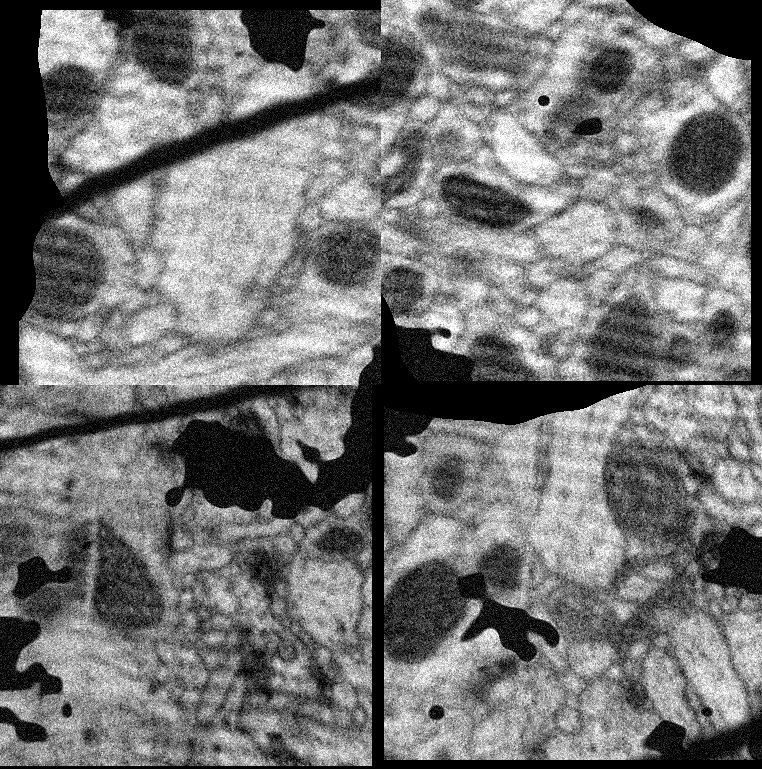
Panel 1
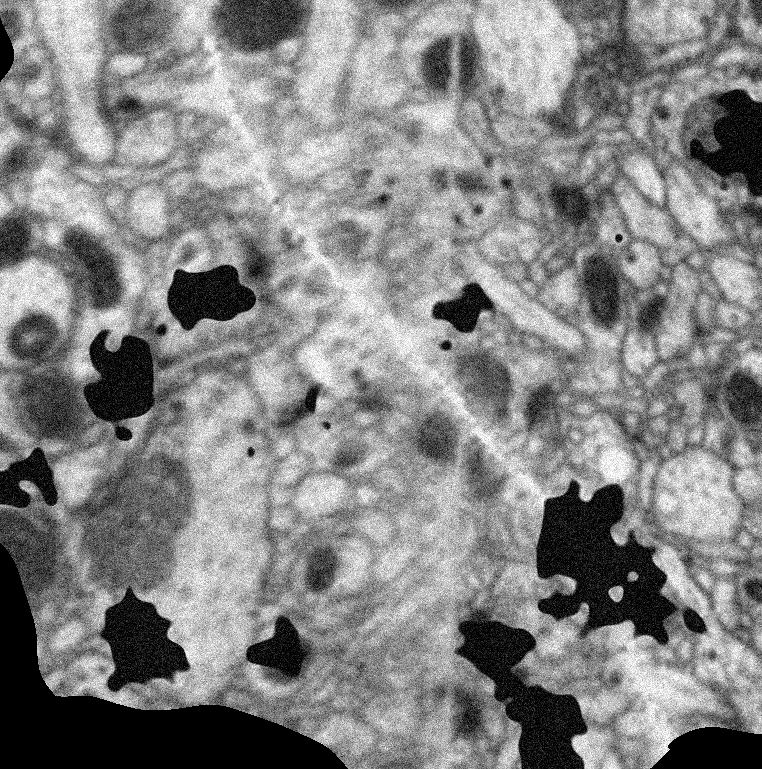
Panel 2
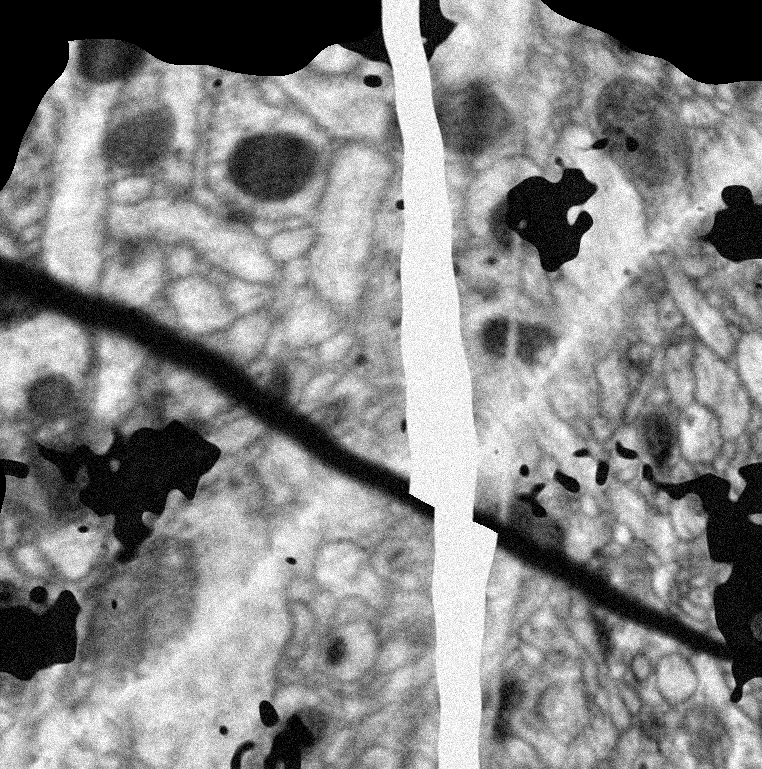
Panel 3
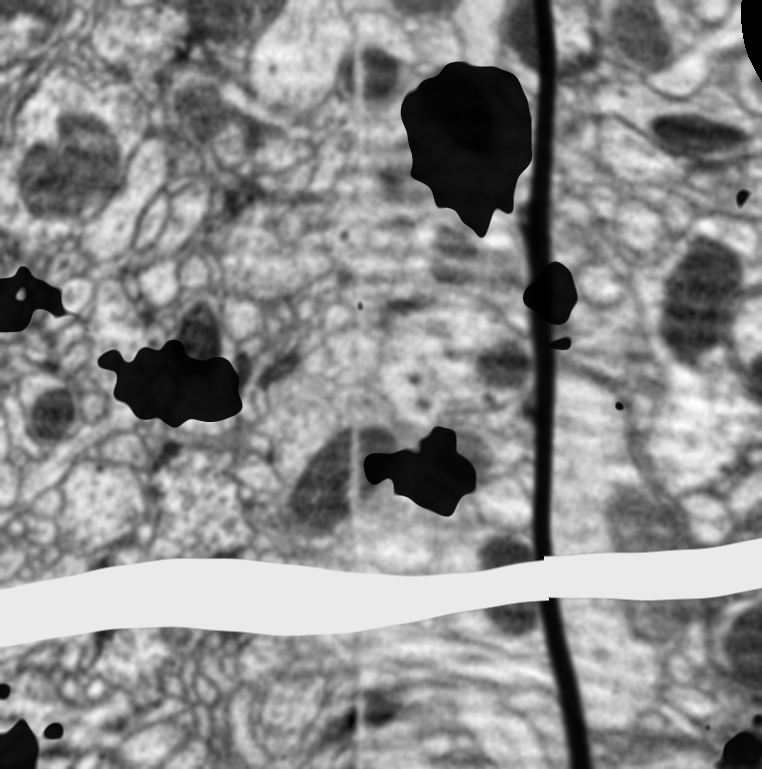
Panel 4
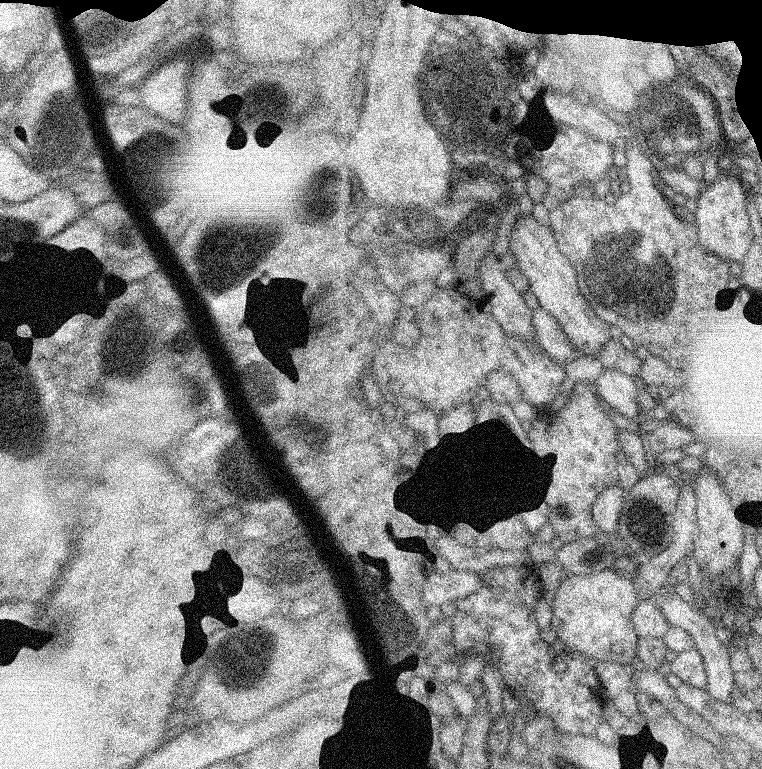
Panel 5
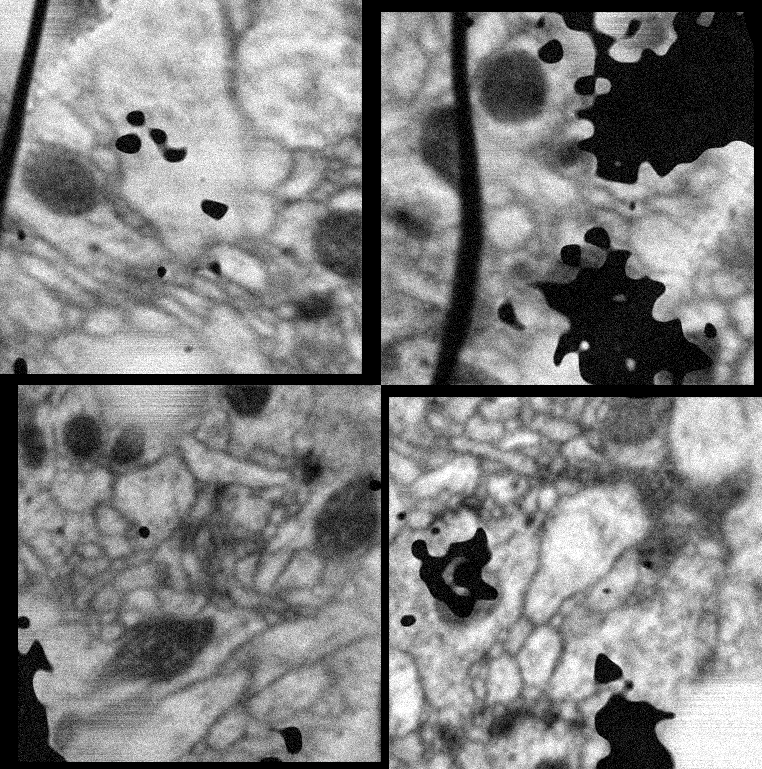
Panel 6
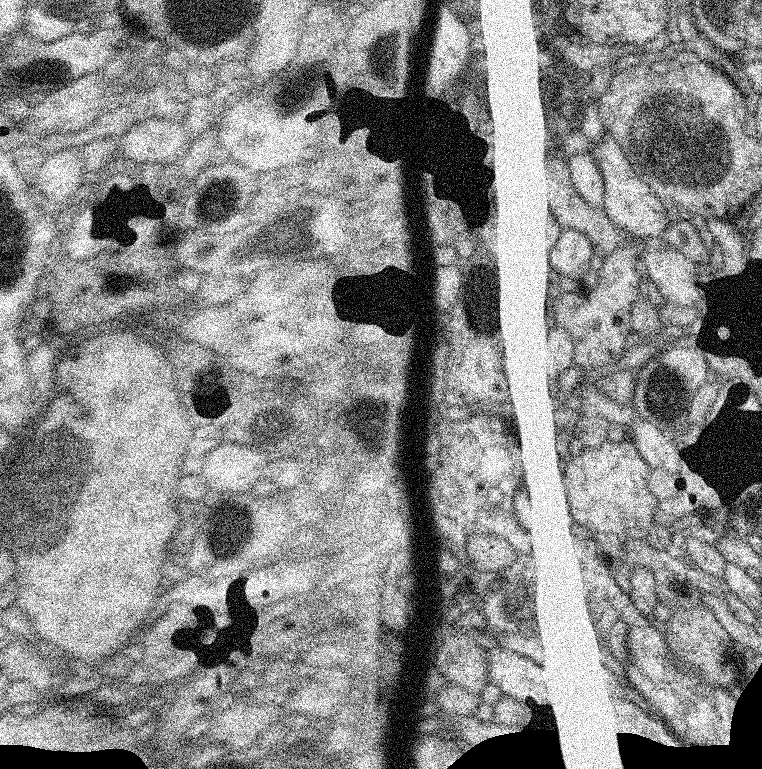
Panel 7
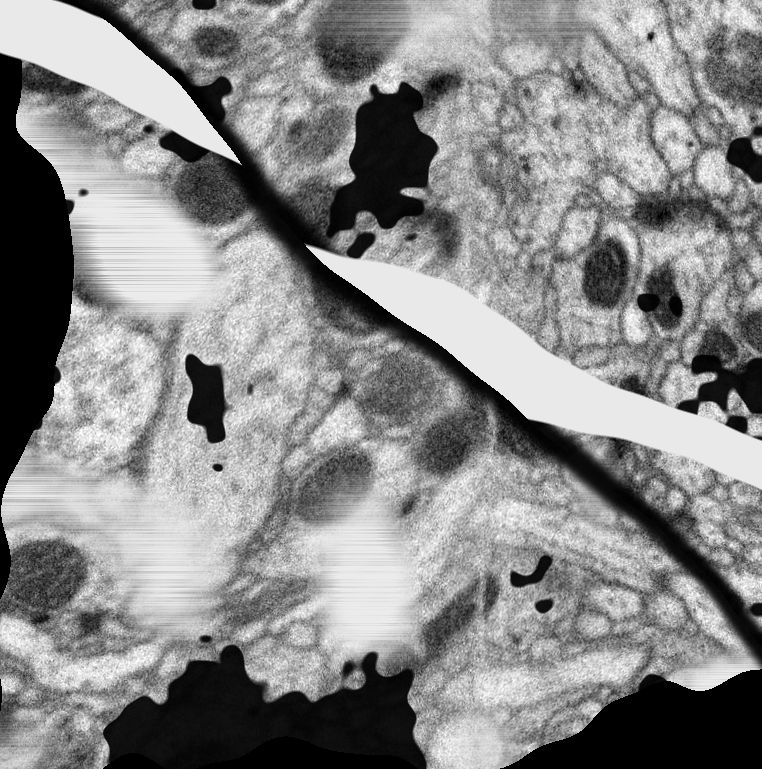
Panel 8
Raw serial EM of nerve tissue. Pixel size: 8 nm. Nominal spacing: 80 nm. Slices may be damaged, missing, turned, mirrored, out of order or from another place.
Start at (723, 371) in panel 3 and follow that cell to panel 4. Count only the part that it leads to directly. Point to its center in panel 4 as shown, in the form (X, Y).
(187, 210)

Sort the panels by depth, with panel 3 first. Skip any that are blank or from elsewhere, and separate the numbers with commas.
3, 2, 7, 4, 5, 1, 8, 6

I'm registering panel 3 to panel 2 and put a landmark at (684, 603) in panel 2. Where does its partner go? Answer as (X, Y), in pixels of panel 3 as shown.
(728, 733)

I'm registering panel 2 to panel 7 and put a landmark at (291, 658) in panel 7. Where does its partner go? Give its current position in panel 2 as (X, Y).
(378, 684)

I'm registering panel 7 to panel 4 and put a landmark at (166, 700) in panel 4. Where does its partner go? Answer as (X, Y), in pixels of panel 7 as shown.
(486, 616)

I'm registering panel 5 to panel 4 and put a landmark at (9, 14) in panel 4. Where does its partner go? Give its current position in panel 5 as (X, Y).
(692, 129)

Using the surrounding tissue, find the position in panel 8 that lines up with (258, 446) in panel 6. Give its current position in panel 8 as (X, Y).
(588, 344)

